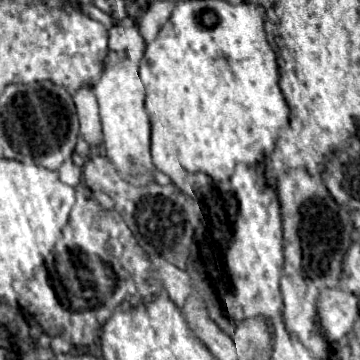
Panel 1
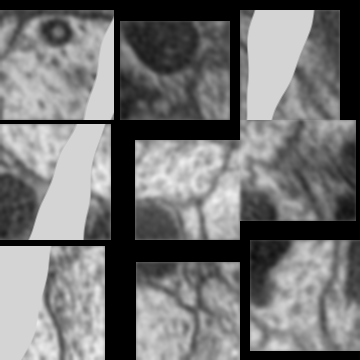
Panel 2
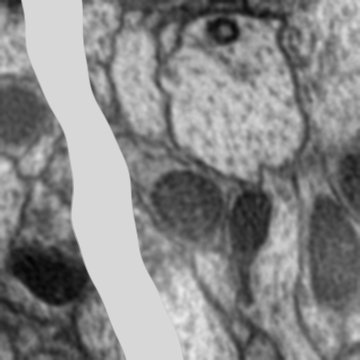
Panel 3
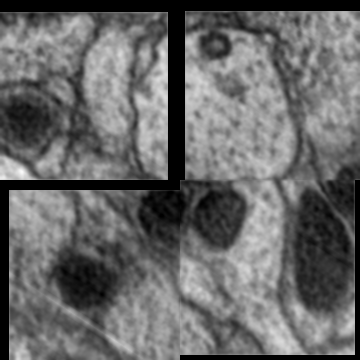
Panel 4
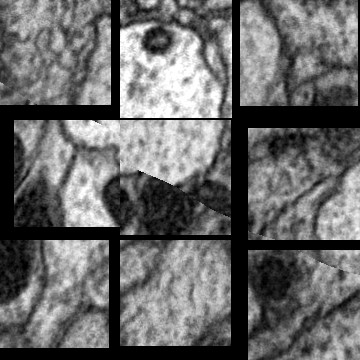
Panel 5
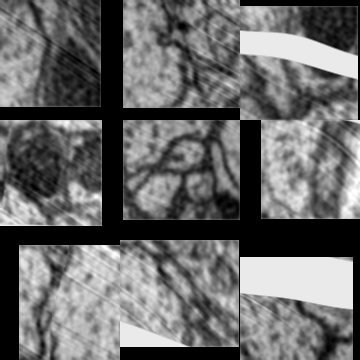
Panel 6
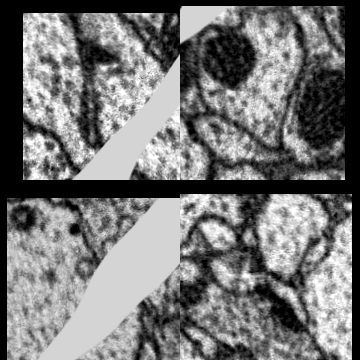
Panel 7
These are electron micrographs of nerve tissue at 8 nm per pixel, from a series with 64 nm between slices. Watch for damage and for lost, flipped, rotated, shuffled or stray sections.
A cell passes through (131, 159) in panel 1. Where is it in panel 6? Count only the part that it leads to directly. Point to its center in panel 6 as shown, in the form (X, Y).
(24, 280)

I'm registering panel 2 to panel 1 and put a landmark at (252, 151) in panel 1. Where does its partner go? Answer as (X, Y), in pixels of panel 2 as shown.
(265, 151)

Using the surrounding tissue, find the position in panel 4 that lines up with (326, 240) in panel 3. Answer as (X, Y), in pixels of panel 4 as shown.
(314, 236)

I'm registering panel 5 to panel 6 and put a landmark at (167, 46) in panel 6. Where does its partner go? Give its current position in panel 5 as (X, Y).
(90, 84)

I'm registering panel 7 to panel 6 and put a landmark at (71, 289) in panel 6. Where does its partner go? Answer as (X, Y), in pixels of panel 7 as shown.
(331, 273)

